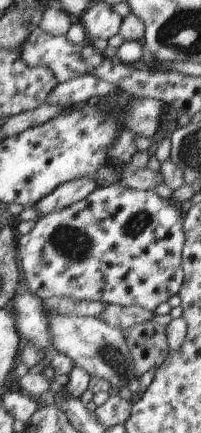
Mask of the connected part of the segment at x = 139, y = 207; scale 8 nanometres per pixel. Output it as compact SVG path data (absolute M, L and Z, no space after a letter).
M119 180L95 187L89 196L63 210L38 217L30 232L17 235L16 252L22 278L29 292L41 300L67 297L104 305L133 305L153 313L161 302L178 294L183 280L180 265L184 243L182 216L183 207L159 197L154 190L130 189Z

